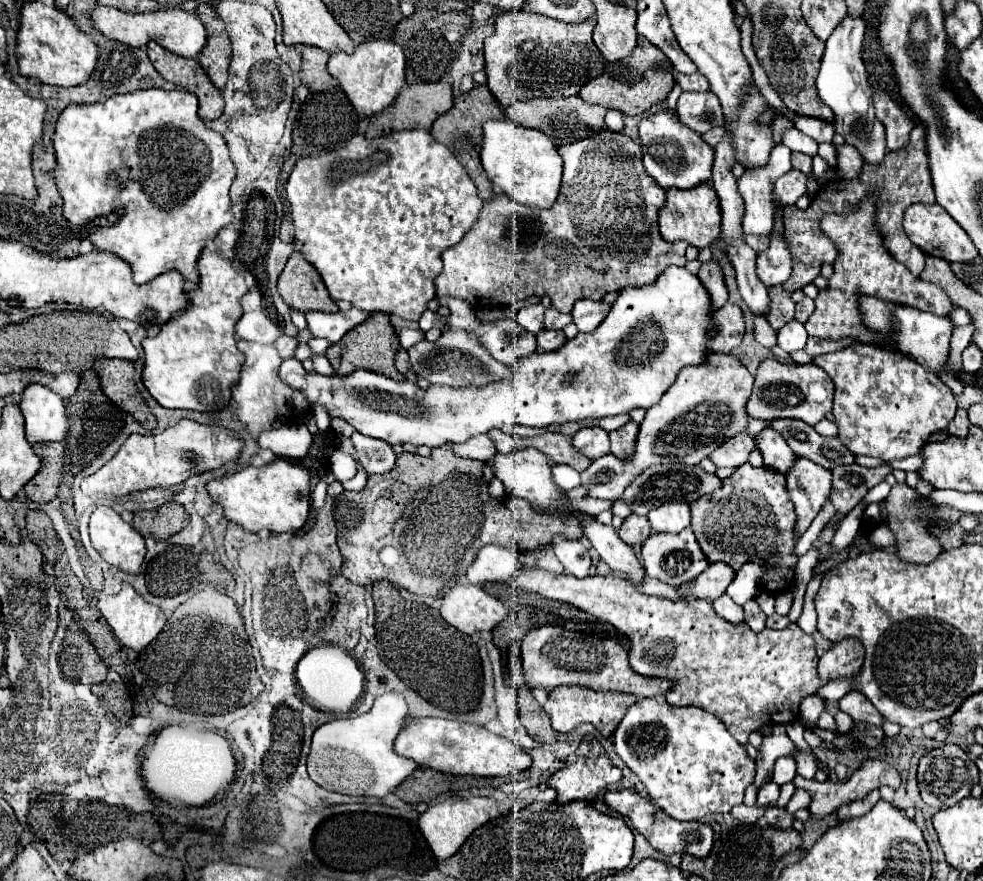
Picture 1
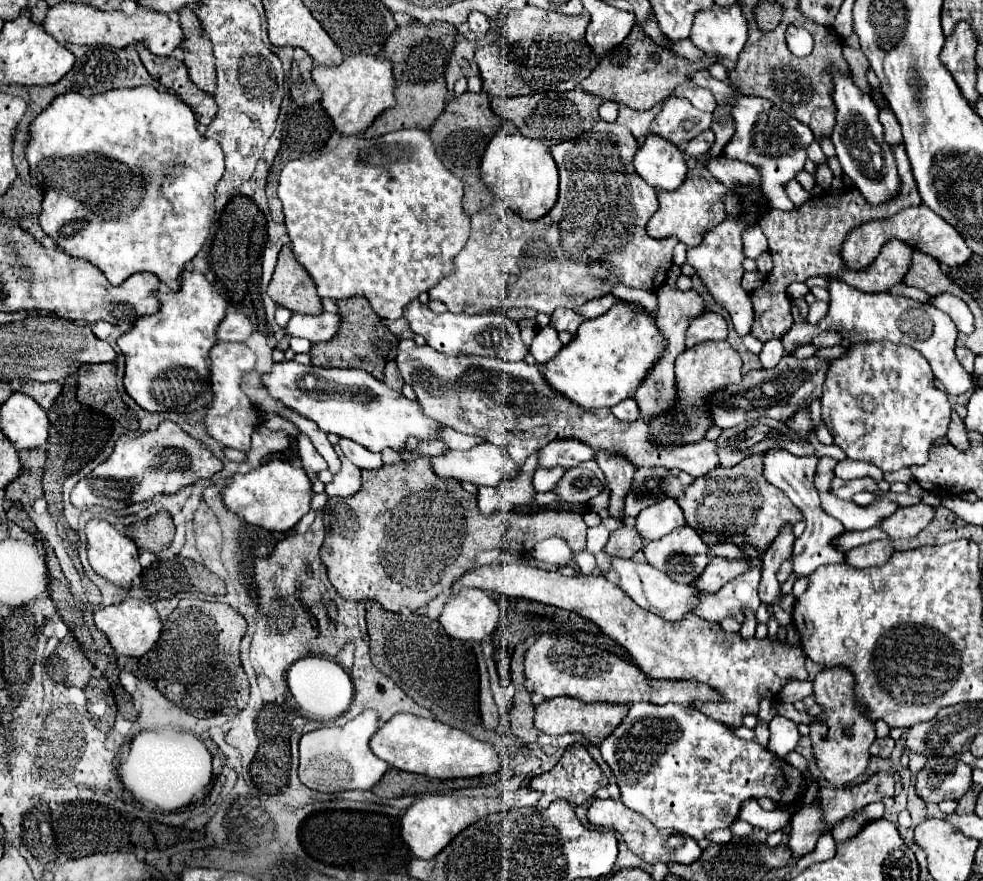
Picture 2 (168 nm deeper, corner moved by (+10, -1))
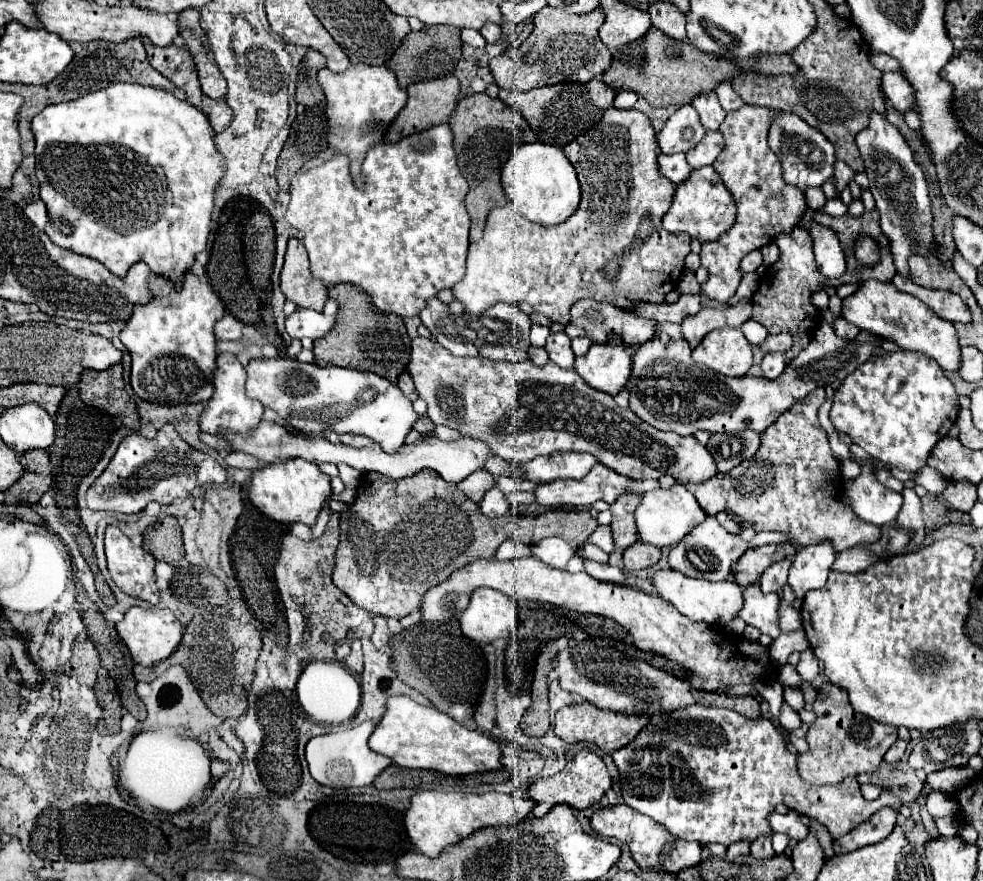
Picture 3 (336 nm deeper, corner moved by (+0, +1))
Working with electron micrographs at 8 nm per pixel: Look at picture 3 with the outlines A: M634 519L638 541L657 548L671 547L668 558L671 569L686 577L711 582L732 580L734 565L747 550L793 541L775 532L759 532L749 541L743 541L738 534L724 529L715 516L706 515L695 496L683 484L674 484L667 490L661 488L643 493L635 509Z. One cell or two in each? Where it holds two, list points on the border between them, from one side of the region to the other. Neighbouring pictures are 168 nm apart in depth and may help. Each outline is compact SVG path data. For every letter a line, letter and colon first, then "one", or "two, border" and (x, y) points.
A: two, border (708, 516), (689, 532), (672, 548)

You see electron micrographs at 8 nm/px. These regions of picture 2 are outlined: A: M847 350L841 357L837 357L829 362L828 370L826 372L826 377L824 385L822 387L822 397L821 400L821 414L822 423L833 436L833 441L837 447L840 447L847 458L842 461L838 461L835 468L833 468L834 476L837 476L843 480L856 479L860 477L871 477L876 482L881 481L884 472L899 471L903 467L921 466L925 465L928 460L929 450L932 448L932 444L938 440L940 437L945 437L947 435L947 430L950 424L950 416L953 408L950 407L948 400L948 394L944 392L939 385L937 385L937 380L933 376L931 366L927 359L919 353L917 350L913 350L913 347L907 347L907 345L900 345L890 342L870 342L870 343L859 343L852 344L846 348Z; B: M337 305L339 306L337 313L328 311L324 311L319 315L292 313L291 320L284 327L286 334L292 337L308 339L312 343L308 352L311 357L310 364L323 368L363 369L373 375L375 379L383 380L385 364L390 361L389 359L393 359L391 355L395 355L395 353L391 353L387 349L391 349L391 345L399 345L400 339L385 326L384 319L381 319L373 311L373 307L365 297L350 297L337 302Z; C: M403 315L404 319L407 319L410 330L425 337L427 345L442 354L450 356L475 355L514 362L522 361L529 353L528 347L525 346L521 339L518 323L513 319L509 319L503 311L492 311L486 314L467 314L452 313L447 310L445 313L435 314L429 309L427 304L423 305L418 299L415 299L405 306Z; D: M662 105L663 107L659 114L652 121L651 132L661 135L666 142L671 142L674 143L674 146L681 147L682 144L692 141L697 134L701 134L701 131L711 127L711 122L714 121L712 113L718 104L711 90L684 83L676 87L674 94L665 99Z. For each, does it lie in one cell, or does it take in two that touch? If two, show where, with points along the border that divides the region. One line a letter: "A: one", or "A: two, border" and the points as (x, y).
A: two, border (847, 458), (872, 463), (883, 472)
B: two, border (339, 312), (341, 320), (337, 332), (327, 341), (312, 344)
C: one
D: two, border (673, 94), (684, 97), (698, 109), (711, 113)

